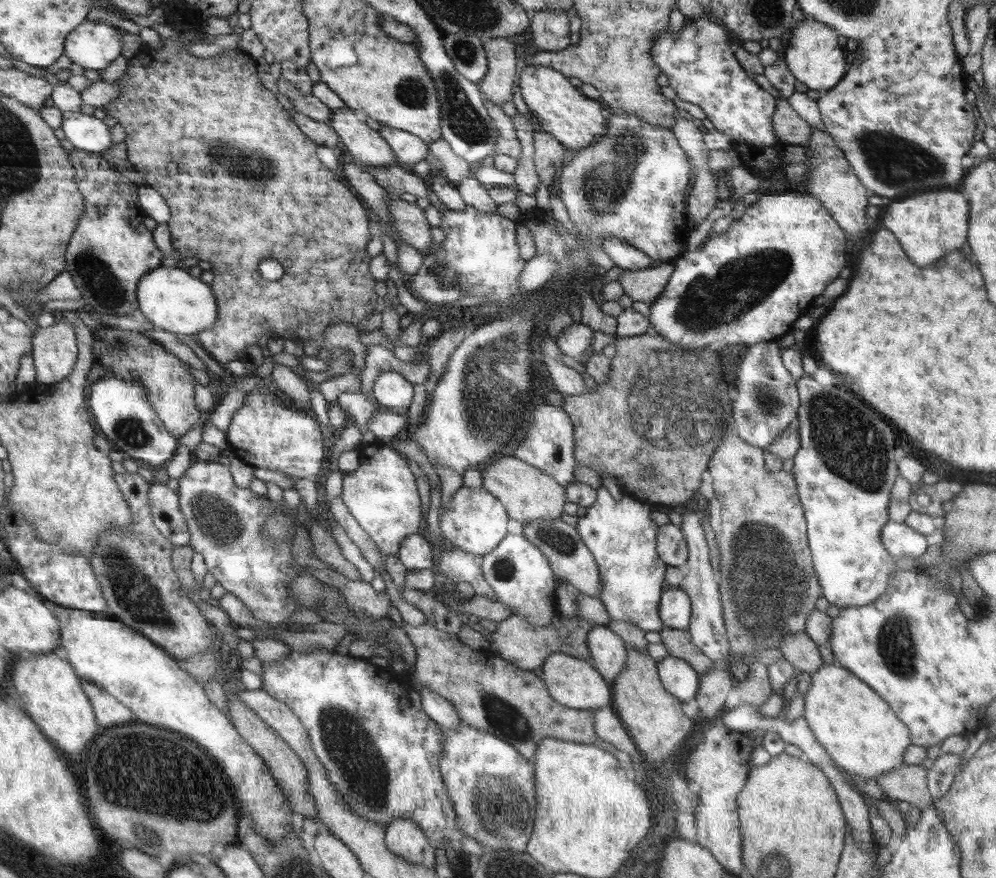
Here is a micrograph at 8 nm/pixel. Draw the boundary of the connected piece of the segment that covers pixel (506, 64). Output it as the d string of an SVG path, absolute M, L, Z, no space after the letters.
M489 38L482 41L483 47L486 51L488 70L482 80L479 80L478 85L483 96L488 99L494 106L501 107L503 102L510 101L513 95L514 87L519 80L518 76L518 54L514 53L516 50L516 43L511 42L508 38Z

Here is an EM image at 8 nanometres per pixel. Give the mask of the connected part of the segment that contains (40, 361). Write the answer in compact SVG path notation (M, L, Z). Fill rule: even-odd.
M62 320L45 329L38 327L32 348L37 384L59 385L72 374L78 355L72 324Z

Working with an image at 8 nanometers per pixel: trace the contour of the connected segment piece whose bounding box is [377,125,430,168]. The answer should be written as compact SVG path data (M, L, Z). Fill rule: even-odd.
M381 125L377 131L392 149L398 165L409 168L420 160L430 159L428 156L429 143L421 137L384 125Z

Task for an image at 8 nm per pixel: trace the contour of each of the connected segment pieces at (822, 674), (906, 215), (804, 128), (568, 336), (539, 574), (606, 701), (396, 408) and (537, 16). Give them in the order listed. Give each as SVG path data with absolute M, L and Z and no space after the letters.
M824 663L811 674L803 717L832 760L850 775L877 780L882 773L904 763L905 748L912 745L909 728L890 705L842 665Z
M955 188L938 189L919 192L894 200L885 206L881 222L900 240L904 252L914 264L930 266L934 260L942 258L950 250L961 250L960 246L967 242L967 230L970 203L967 197Z
M778 98L772 117L773 134L784 145L805 145L810 140L812 126L792 108L787 99Z
M583 323L570 324L566 326L566 330L560 332L555 342L562 355L570 356L585 364L588 359L584 358L584 353L593 345L593 331Z
M513 530L490 554L484 555L481 564L484 577L494 590L498 602L508 605L514 615L531 620L535 625L547 625L554 613L555 587L553 569L536 544L532 544L524 535Z
M554 653L542 666L542 680L545 681L550 694L559 703L568 708L595 711L600 707L608 707L613 702L612 685L587 661L568 653Z
M382 372L373 385L373 396L378 404L385 411L399 415L407 414L415 392L415 385L398 372Z
M544 9L532 13L532 23L528 31L532 33L533 41L542 51L550 51L552 54L570 47L569 20L567 11L562 9Z

